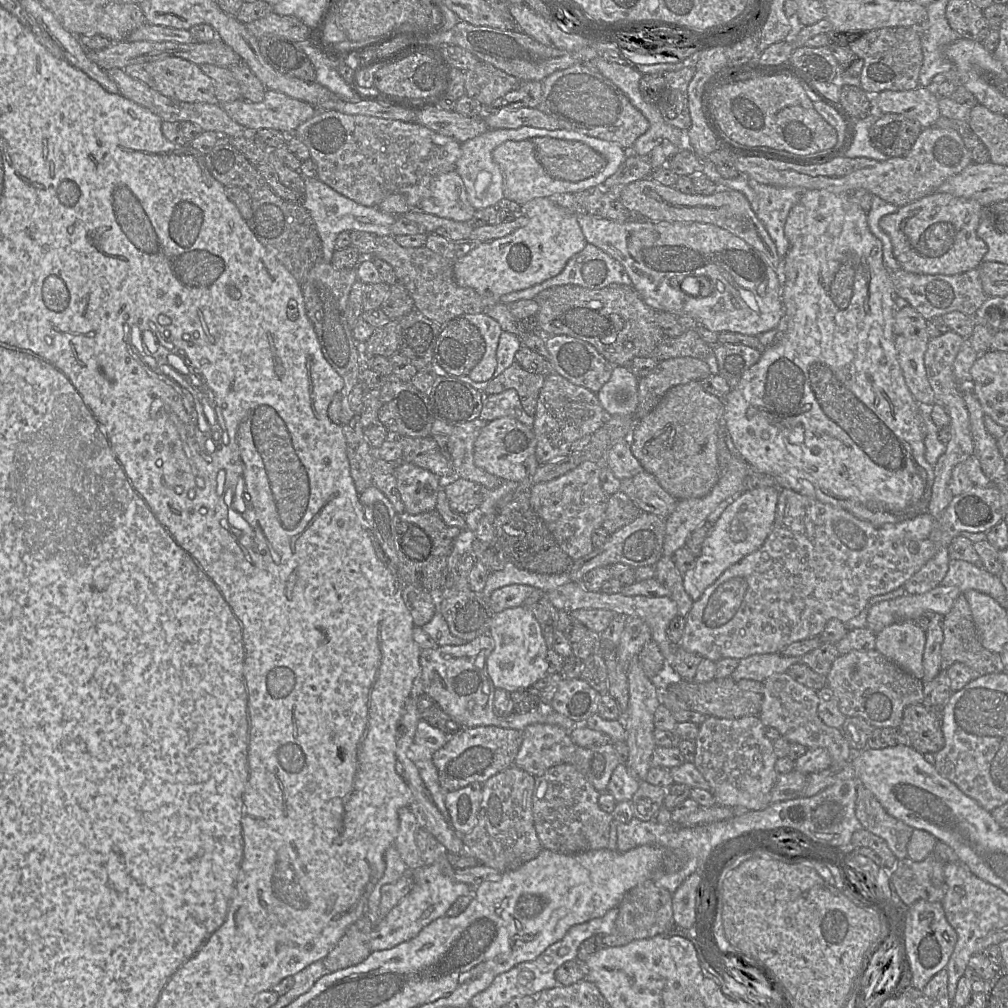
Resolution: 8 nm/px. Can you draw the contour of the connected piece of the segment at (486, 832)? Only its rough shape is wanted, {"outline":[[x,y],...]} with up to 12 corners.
{"outline":[[535,777],[483,783],[467,854],[502,873],[537,857]]}

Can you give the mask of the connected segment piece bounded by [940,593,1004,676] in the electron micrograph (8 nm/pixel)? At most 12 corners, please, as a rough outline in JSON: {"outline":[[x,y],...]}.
{"outline":[[962,593],[942,618],[941,670],[1004,671],[983,647]]}

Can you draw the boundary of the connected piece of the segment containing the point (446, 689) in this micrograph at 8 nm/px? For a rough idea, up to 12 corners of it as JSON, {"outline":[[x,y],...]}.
{"outline":[[485,634],[423,649],[423,693],[464,728],[577,723],[550,708],[496,715]]}

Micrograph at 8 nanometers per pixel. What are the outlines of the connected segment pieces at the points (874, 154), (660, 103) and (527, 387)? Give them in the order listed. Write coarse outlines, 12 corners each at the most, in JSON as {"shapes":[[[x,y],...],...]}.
{"shapes":[[[871,96],[871,113],[853,120],[854,139],[845,157],[877,161],[889,157],[876,149],[870,129],[881,114]],[[695,67],[643,74],[639,89],[664,121],[691,127]],[[513,363],[487,382],[484,397],[514,389],[535,415],[545,375]]]}

